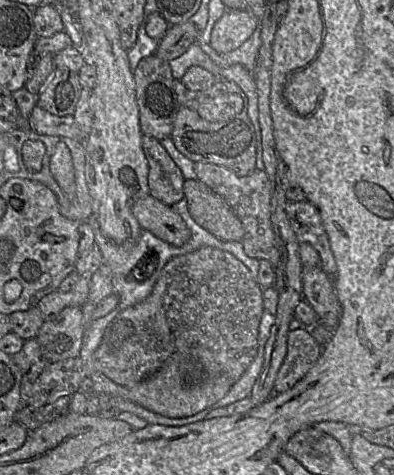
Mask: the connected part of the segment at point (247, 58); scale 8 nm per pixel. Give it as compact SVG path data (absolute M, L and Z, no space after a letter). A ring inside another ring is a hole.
M257 30L241 46L226 54L216 53L207 43L197 42L196 44L203 47L211 61L218 67L240 64L252 72L256 65L261 43L261 33Z

